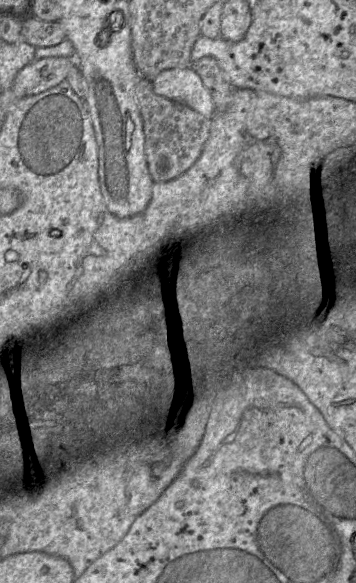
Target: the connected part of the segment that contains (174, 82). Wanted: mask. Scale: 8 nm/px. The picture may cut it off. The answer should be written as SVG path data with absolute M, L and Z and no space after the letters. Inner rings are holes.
M191 65L163 70L153 79L152 86L157 94L183 103L208 118L216 113L209 90Z

